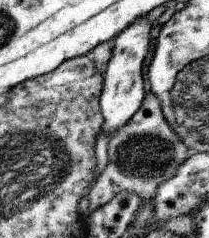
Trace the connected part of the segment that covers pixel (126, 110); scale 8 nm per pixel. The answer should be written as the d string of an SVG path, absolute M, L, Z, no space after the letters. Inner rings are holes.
M145 16L136 17L123 31L120 31L111 40L111 53L107 60L104 72L103 72L103 84L101 86L99 96L99 107L103 121L101 124L101 130L108 134L108 139L113 132L116 132L117 128L120 128L135 112L137 108L140 108L142 104L144 92L144 82L142 81L142 62L146 58L146 52L148 52L148 46L150 46L150 28L155 22L150 22Z

